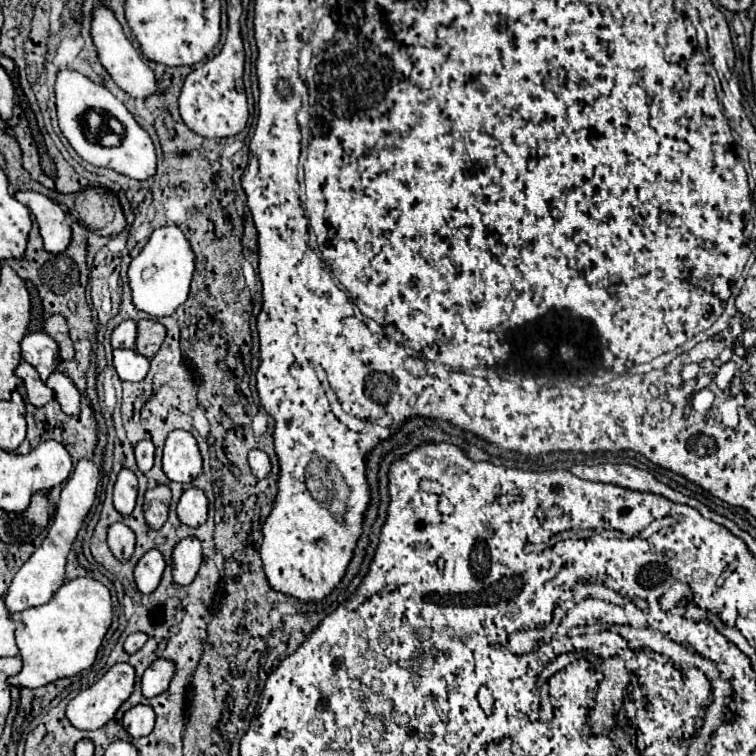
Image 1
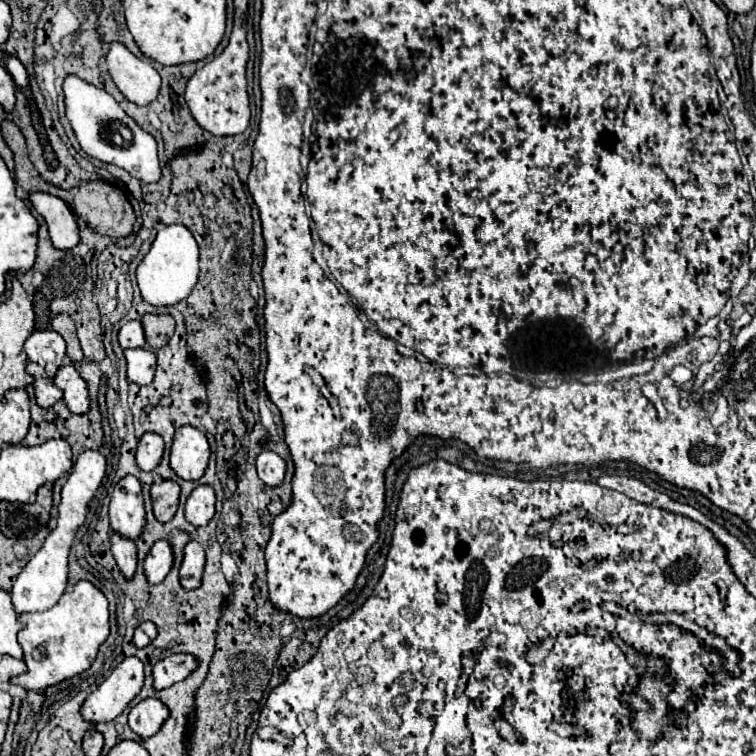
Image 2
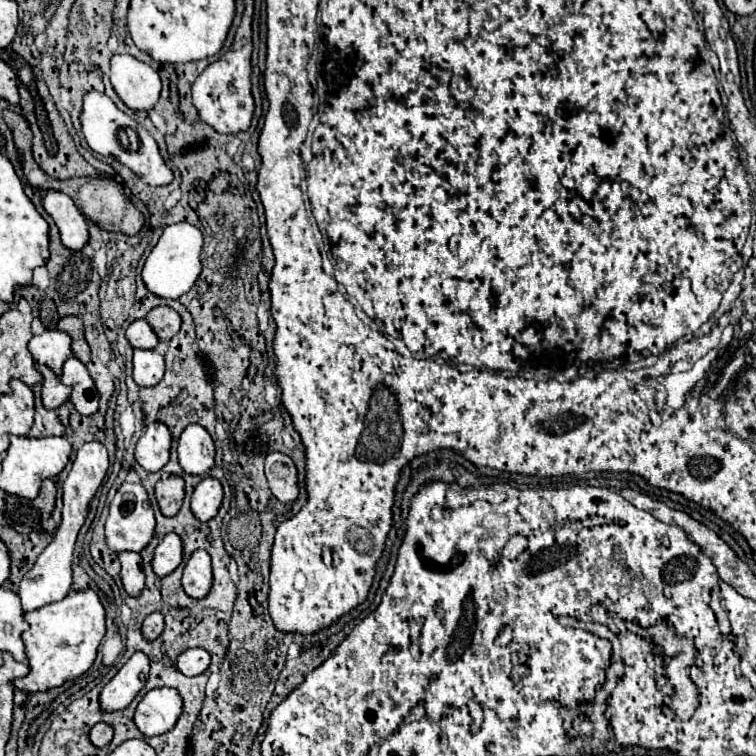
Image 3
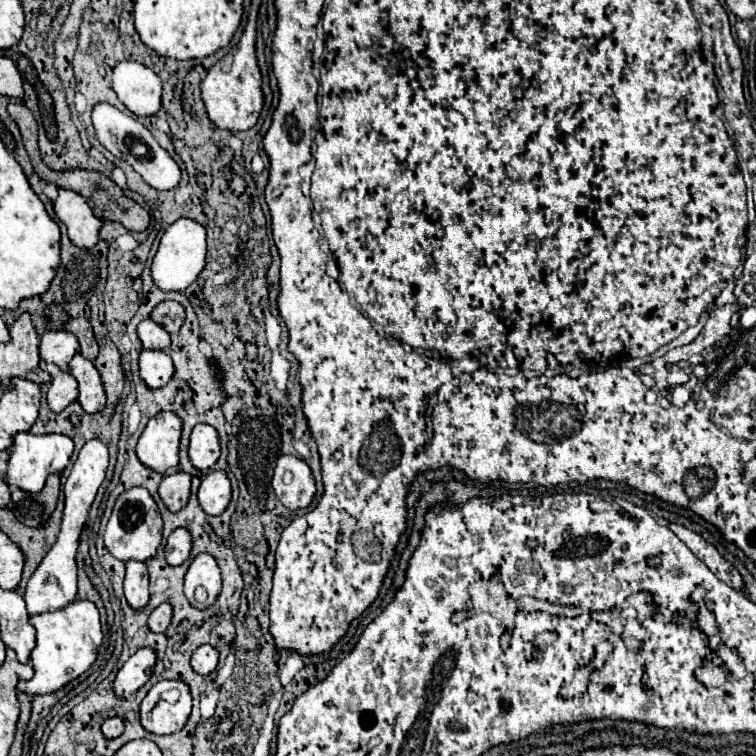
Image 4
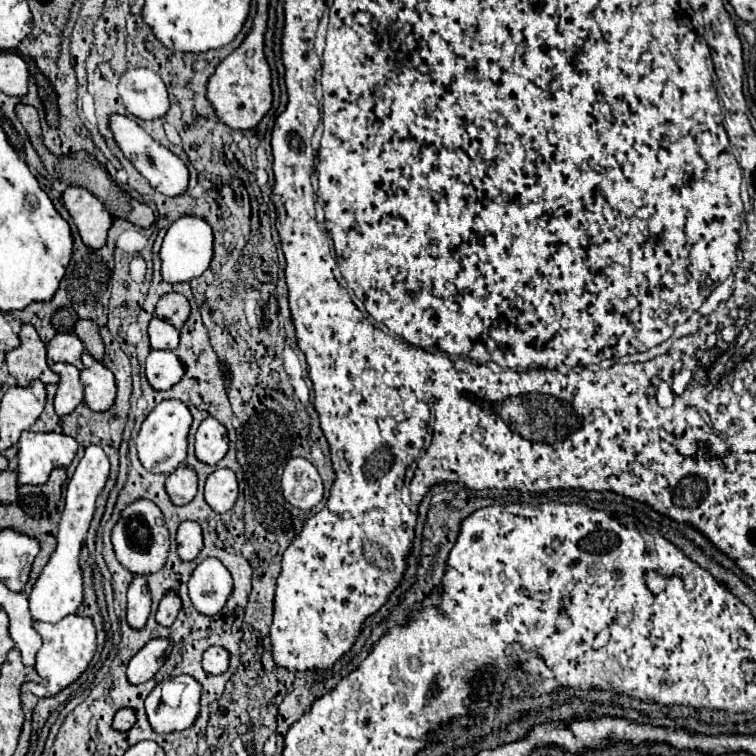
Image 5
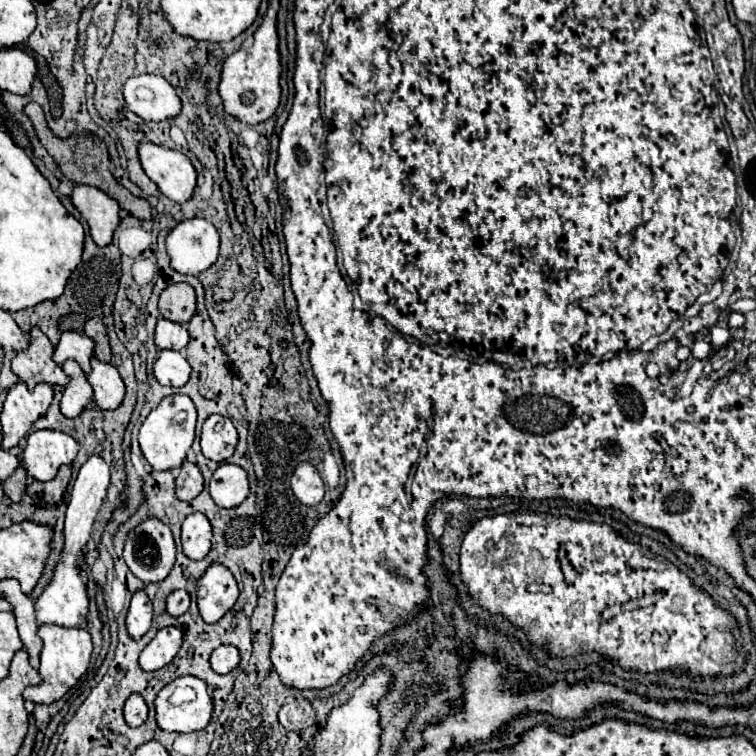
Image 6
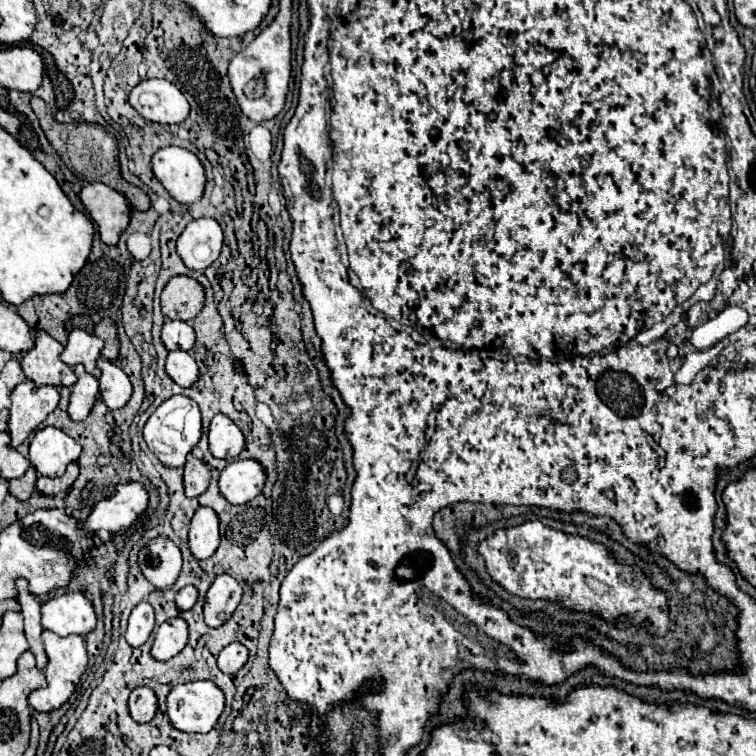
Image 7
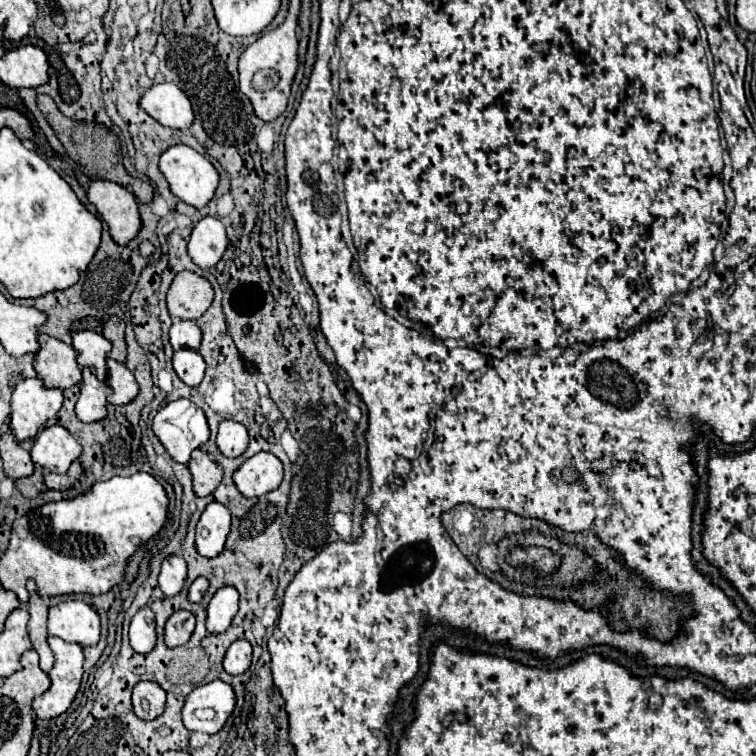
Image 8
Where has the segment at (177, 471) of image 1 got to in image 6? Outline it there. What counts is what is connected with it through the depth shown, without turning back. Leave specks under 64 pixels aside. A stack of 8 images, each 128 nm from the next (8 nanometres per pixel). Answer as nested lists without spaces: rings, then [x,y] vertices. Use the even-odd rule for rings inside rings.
[[[212,414],[204,422],[200,446],[206,458],[216,460],[216,462],[226,462],[234,454],[236,444],[238,444],[238,432],[230,418]]]

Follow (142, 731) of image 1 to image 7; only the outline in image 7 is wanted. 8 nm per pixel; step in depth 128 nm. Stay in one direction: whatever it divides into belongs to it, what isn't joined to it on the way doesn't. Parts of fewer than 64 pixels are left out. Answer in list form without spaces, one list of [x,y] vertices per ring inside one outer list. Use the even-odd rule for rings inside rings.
[[[210,680],[174,686],[166,698],[172,726],[182,732],[200,734],[206,734],[216,726],[224,702],[224,692]]]

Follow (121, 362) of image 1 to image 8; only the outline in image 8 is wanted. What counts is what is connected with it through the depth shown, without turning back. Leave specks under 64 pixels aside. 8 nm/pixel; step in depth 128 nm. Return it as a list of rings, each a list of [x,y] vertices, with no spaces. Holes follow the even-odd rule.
[[[176,350],[172,364],[174,364],[178,378],[186,382],[188,386],[198,386],[202,382],[206,362],[204,358],[200,358],[196,350]]]

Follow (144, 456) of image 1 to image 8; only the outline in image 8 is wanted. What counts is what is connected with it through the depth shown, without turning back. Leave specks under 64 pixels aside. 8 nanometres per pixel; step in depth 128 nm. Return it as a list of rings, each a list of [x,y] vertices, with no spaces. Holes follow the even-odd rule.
[[[186,398],[168,402],[154,416],[152,430],[160,438],[168,454],[180,464],[186,464],[192,450],[202,448],[210,438],[202,408]]]

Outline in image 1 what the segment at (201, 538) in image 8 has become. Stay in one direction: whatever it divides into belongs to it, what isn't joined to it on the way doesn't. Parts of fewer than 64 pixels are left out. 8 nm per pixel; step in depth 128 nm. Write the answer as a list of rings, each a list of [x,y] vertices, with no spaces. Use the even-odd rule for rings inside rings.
[[[152,548],[148,550],[136,570],[134,570],[134,578],[136,578],[136,584],[138,584],[138,590],[142,594],[150,594],[156,590],[156,586],[160,584],[160,578],[162,578],[162,572],[166,568],[166,562],[164,562],[164,556],[160,554],[160,550]]]

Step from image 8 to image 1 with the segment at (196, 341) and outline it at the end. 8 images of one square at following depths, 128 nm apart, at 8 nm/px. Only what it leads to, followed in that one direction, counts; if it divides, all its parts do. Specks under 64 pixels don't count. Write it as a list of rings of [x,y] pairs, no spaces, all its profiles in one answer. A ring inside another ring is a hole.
[[[124,320],[112,332],[112,348],[134,348],[136,346],[136,322]]]

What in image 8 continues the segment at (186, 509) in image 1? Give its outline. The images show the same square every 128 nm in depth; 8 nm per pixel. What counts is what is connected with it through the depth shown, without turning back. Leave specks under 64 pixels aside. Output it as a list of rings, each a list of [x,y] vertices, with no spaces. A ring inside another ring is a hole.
[[[258,452],[238,468],[234,474],[234,484],[246,498],[256,498],[276,490],[282,478],[282,462],[272,452]]]

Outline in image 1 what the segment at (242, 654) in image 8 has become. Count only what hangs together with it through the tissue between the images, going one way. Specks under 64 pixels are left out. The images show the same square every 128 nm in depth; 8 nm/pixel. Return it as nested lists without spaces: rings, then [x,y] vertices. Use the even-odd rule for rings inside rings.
[[[158,658],[142,676],[142,694],[146,698],[160,696],[162,692],[168,690],[168,684],[172,682],[174,674],[176,674],[176,664],[168,662],[166,658]]]

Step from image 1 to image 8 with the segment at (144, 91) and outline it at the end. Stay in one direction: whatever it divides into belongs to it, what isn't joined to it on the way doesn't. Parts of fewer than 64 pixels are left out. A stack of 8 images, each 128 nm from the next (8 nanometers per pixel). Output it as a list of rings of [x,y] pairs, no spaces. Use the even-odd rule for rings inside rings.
[[[154,84],[140,100],[140,106],[160,124],[188,132],[194,110],[188,96],[174,84]]]

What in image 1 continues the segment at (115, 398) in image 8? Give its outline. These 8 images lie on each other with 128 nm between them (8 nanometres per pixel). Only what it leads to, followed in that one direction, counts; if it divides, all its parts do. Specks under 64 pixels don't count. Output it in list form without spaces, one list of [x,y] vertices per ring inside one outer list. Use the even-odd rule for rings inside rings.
[[[58,370],[52,372],[50,378],[46,380],[46,386],[54,390],[54,396],[66,414],[70,414],[70,416],[80,414],[80,392],[76,390],[76,386],[68,378],[68,374],[58,372]]]

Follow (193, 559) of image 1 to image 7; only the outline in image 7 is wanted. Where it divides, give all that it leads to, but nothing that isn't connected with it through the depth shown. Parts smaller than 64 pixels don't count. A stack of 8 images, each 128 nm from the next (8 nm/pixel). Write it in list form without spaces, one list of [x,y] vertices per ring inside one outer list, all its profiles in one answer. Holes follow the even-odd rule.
[[[220,574],[212,582],[206,602],[204,602],[204,620],[210,628],[220,628],[236,610],[242,598],[242,588],[240,584],[228,576]]]

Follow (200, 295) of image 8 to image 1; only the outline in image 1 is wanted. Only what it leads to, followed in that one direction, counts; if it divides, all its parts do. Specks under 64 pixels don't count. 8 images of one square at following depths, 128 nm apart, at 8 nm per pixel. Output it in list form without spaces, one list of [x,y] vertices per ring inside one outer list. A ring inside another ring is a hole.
[[[138,320],[138,338],[136,338],[136,350],[144,354],[146,358],[152,358],[156,350],[160,350],[162,342],[166,338],[166,326],[158,320]]]

